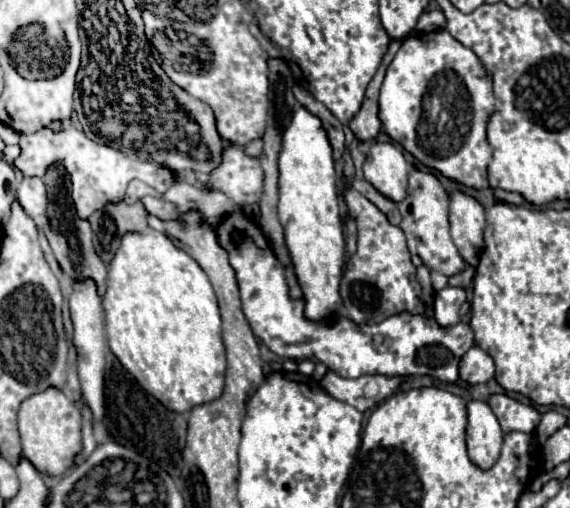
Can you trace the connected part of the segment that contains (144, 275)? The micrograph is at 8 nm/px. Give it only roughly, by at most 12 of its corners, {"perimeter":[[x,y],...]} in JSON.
{"perimeter":[[128,232],[102,296],[112,354],[188,412],[222,394],[206,272]]}

